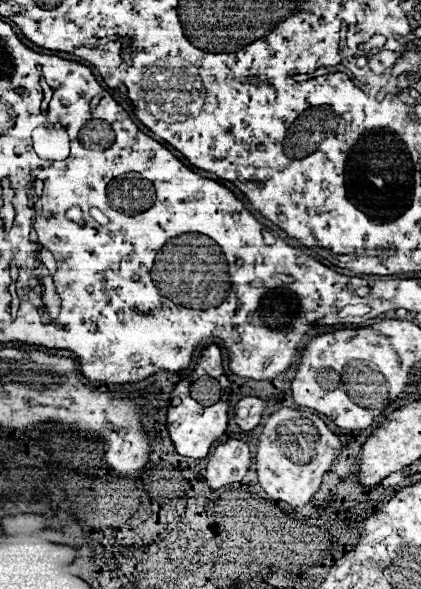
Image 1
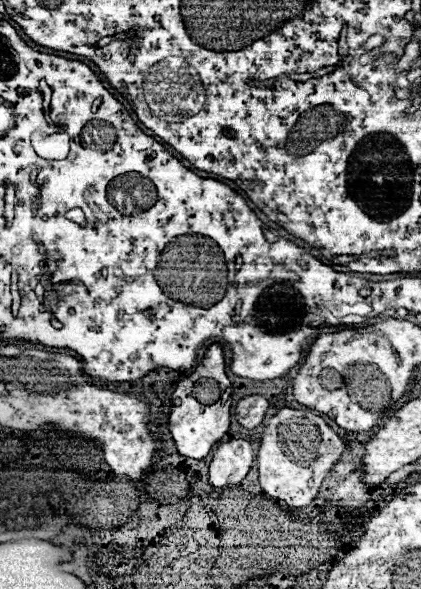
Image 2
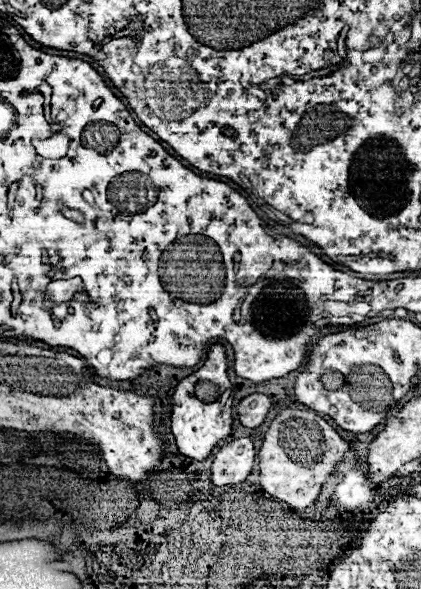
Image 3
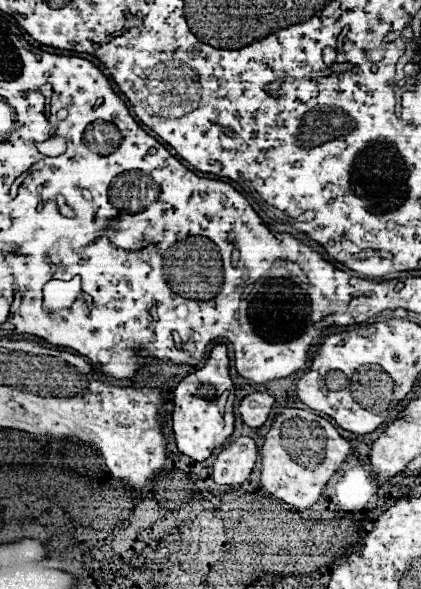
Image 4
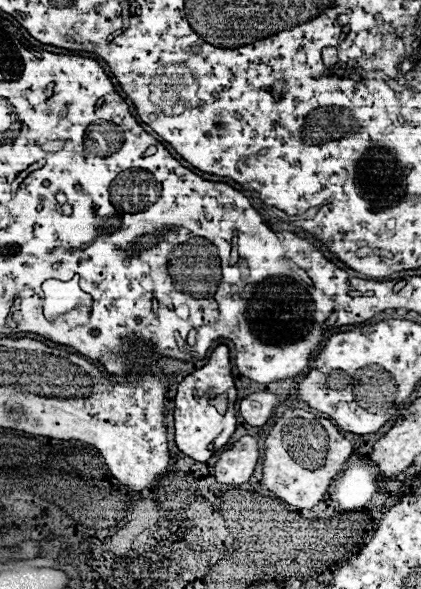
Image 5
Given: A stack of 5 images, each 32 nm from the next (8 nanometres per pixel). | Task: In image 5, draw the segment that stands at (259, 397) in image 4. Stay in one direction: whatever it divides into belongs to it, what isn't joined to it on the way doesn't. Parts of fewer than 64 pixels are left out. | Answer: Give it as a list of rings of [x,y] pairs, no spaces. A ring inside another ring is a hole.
[[[256,392],[246,396],[240,402],[240,414],[246,424],[250,426],[262,426],[272,416],[274,408],[280,404],[280,398],[270,392]]]

